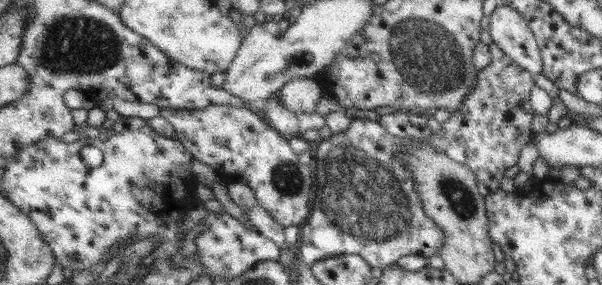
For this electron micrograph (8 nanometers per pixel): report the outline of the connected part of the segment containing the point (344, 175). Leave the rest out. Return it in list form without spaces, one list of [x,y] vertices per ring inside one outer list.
[[[353,119],[347,131],[333,134],[331,139],[319,140],[314,145],[313,165],[317,171],[314,210],[312,217],[305,224],[299,225],[302,228],[302,240],[298,254],[309,268],[321,260],[347,253],[362,255],[373,267],[385,269],[397,265],[405,255],[421,255],[433,259],[446,246],[447,234],[429,217],[412,169],[404,163],[408,147],[415,142],[415,138],[393,135],[379,121]]]

